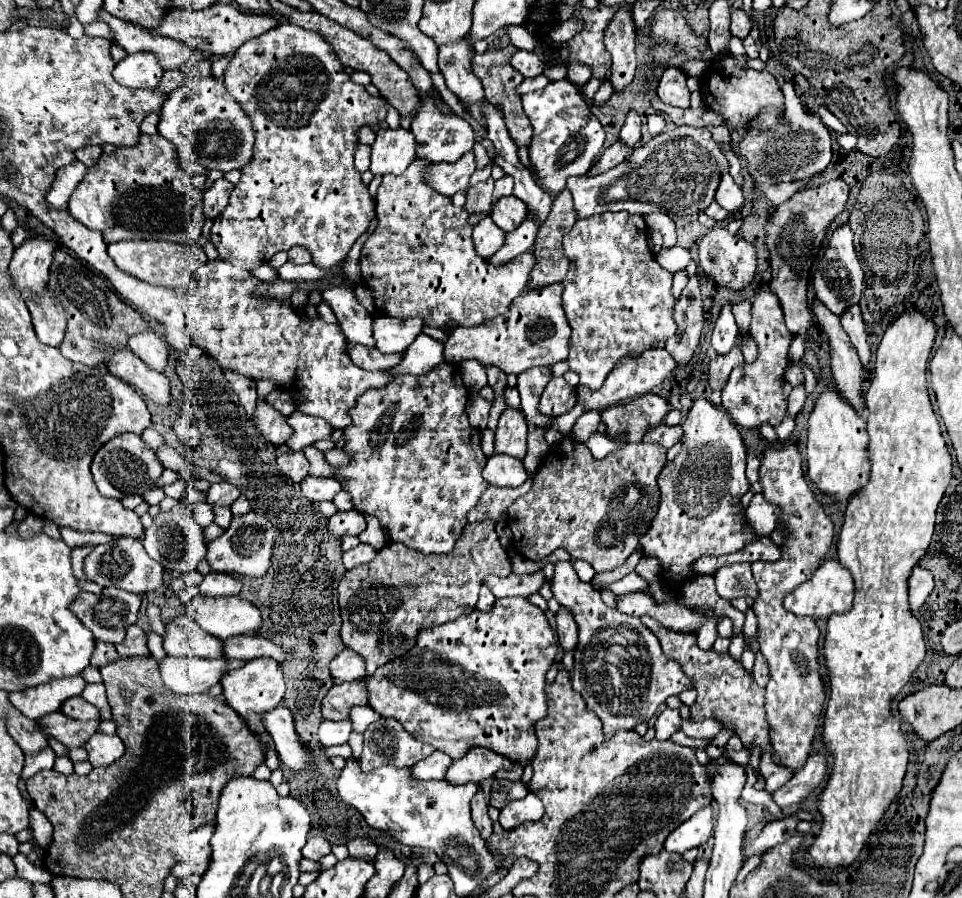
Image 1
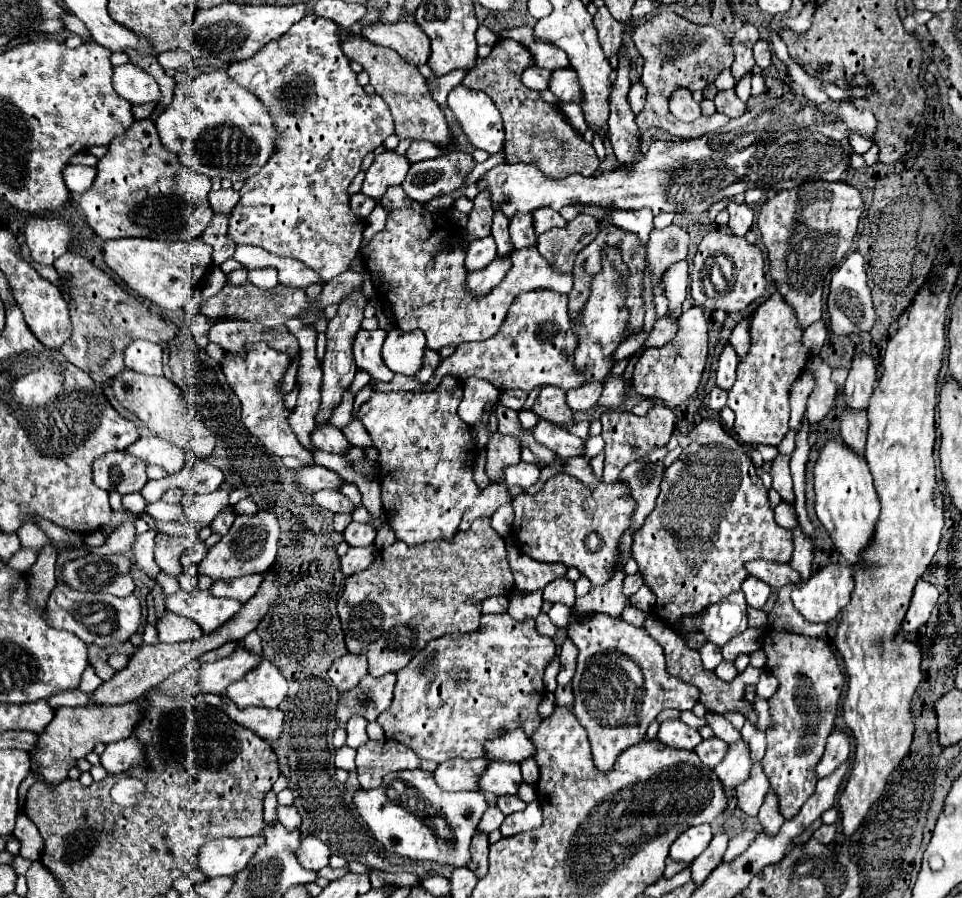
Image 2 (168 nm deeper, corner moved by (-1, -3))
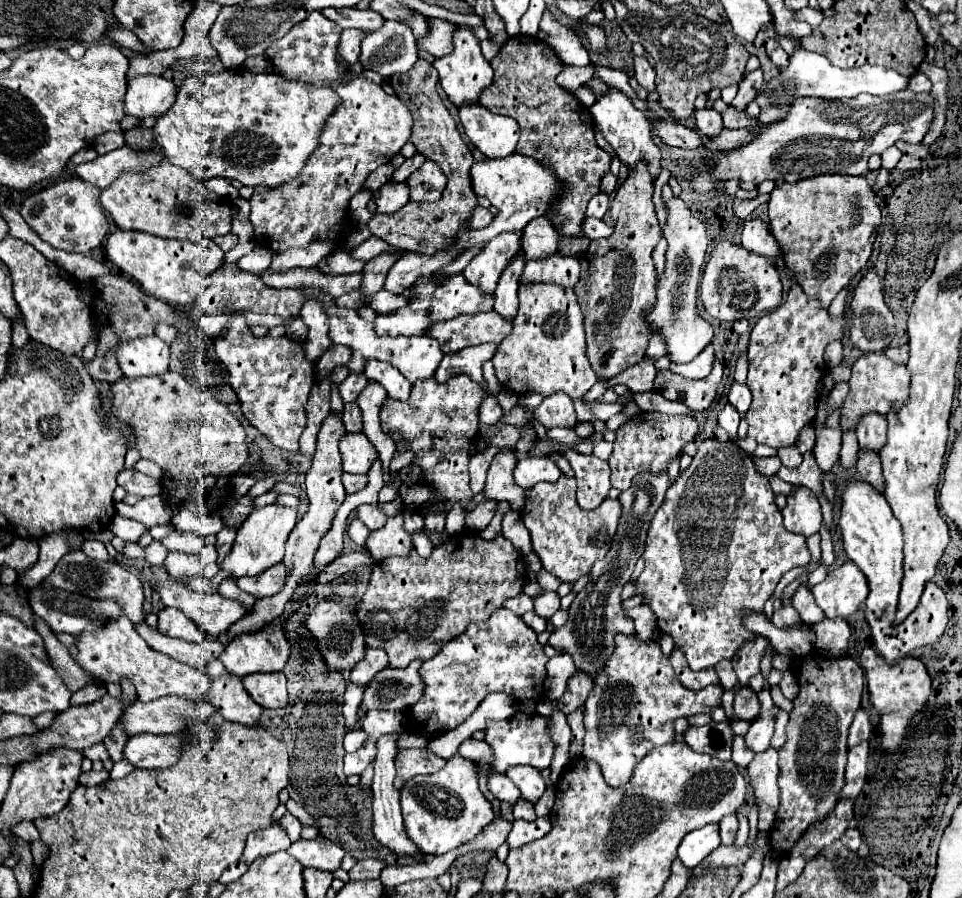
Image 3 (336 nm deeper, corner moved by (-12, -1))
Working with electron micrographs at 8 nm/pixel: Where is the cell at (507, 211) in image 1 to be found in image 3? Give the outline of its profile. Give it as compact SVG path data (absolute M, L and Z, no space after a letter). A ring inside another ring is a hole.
M538 217L532 219L524 231L522 231L522 249L524 259L542 259L546 255L556 253L558 247L558 231L554 229L554 223L550 217Z

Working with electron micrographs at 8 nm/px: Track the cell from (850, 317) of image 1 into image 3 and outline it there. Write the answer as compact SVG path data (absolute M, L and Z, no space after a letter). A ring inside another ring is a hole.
M874 411L862 415L856 427L856 435L860 447L870 447L874 451L880 451L882 443L886 441L886 417Z

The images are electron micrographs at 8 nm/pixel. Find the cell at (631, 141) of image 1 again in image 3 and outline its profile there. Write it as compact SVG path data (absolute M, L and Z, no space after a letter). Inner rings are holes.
M634 57L634 77L638 79L638 83L652 93L654 91L654 79L656 79L656 71L654 67L646 61L646 57Z

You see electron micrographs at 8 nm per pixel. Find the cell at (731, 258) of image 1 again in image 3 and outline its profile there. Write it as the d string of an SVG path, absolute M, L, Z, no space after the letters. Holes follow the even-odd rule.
M722 239L714 247L714 251L710 253L708 263L704 267L704 275L702 275L702 281L700 281L700 299L702 299L702 305L704 305L706 313L714 319L720 319L720 321L760 317L760 313L772 311L782 301L782 283L780 283L778 269L768 257L756 255L756 253L752 253L752 251L740 247L740 245L734 245L730 239Z

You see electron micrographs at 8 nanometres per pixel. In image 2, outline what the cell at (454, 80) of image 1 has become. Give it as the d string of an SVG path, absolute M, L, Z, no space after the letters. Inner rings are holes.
M457 85L447 99L449 109L475 149L495 155L503 149L503 121L487 93Z

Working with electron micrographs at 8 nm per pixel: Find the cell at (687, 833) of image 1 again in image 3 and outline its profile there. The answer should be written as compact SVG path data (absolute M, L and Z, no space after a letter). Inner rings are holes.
M706 825L698 831L690 831L686 839L682 839L678 847L678 859L688 867L694 869L706 855L710 855L720 845L718 825Z

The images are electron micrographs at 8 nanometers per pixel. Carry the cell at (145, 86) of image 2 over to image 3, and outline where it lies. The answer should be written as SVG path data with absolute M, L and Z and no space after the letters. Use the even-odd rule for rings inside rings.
M138 75L128 81L126 91L126 115L134 117L160 117L176 99L176 87L172 81L158 75Z

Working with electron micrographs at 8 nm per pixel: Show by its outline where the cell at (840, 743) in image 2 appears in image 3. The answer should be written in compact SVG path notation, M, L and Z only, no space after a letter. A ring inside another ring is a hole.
M860 709L850 725L850 733L848 733L848 747L854 747L858 743L868 741L868 737L872 735L872 727L870 727L870 719L868 715Z

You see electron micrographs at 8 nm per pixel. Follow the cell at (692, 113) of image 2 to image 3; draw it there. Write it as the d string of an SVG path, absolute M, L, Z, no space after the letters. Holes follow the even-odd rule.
M698 109L696 111L696 127L698 127L698 131L702 133L702 135L706 135L706 137L714 137L714 135L718 135L720 133L720 129L722 129L722 117L720 117L720 113L716 111L716 109Z

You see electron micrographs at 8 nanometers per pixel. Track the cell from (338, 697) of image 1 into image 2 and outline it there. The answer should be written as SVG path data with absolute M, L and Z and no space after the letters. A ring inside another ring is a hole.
M387 673L383 677L365 675L353 691L341 695L337 703L337 721L339 725L347 725L351 715L363 715L367 721L375 721L385 709L389 709L393 701L395 673Z

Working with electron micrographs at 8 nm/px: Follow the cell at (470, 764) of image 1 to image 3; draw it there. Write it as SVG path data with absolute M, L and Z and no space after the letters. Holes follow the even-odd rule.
M516 765L516 767L508 767L506 777L520 789L522 799L536 803L540 799L540 795L544 793L546 785L544 779L540 777L540 771L530 767L530 765Z

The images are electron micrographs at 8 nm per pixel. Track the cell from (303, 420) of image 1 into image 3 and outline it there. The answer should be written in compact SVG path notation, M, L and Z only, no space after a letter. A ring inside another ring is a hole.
M346 433L340 439L342 467L348 473L366 473L376 459L376 451L364 433Z

